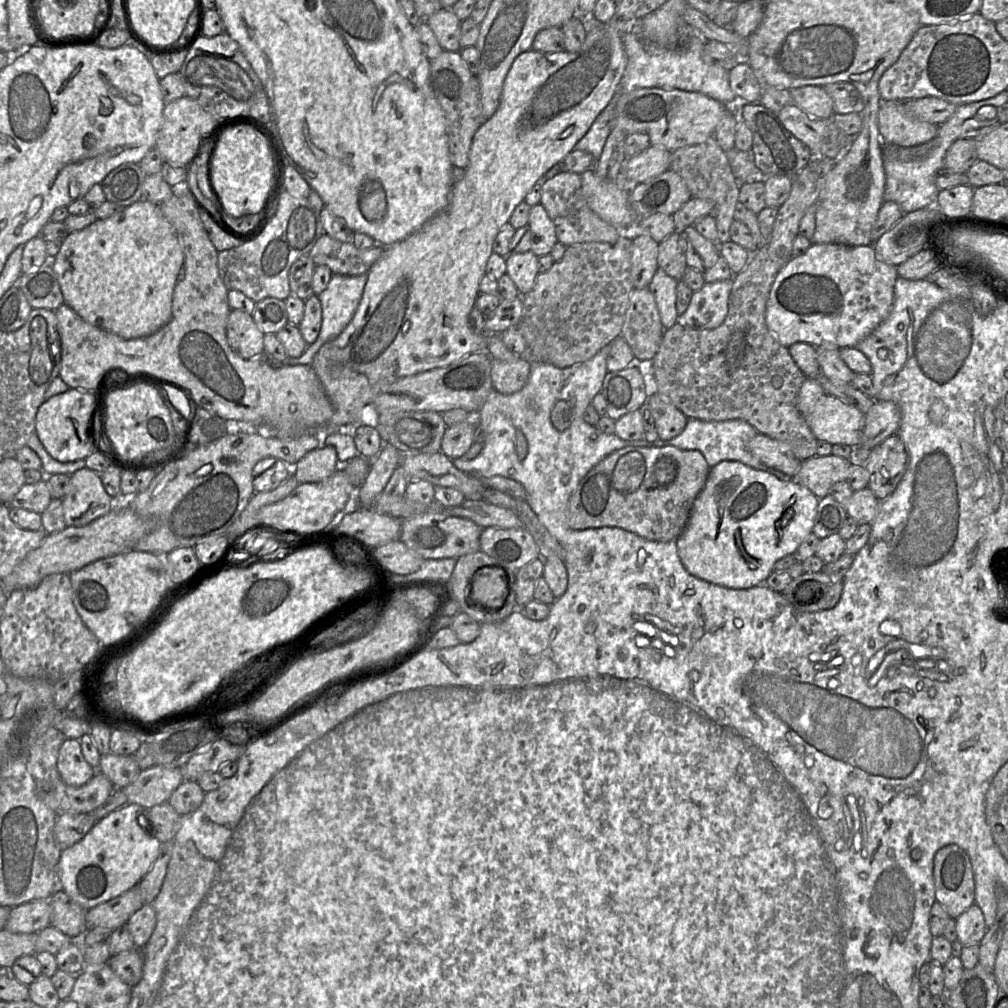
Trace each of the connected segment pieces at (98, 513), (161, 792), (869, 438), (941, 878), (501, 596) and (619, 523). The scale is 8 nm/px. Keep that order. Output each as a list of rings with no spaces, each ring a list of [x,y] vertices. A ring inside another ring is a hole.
[[[85,466],[70,475],[62,507],[66,526],[82,527],[113,510],[114,499],[106,492],[100,475]]]
[[[154,765],[141,770],[132,783],[121,789],[126,794],[129,803],[151,808],[167,802],[182,782],[183,776],[180,768]]]
[[[875,401],[865,413],[862,441],[858,447],[864,447],[871,451],[885,439],[898,432],[900,420],[900,410],[895,403]]]
[[[949,844],[934,855],[935,899],[950,918],[956,919],[975,903],[974,875],[970,858],[957,844]]]
[[[499,566],[476,570],[471,579],[471,599],[489,612],[499,610],[508,596],[508,576]]]
[[[627,446],[619,449],[600,462],[598,462],[579,482],[577,488],[571,495],[567,506],[567,523],[571,529],[584,530],[588,528],[599,527],[618,527],[627,531],[633,532],[642,538],[655,542],[671,542],[676,541],[685,528],[692,510],[693,503],[696,497],[701,492],[707,477],[710,472],[710,467],[705,460],[703,454],[697,450],[681,450],[675,446],[663,447],[635,447]]]

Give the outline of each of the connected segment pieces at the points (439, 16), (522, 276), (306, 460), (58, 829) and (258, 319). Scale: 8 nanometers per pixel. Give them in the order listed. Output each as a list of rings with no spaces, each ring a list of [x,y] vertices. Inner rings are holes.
[[[441,8],[424,20],[433,31],[439,45],[446,51],[460,52],[461,21],[450,8]]]
[[[531,250],[510,253],[506,257],[506,273],[515,283],[520,295],[525,295],[534,286],[536,277],[540,273],[538,258]]]
[[[322,444],[305,454],[295,466],[289,467],[299,484],[319,483],[330,477],[338,468],[338,457],[333,446]]]
[[[64,813],[57,817],[54,835],[64,850],[80,841],[94,826],[95,818],[88,813]]]
[[[272,297],[264,298],[255,303],[252,318],[263,334],[276,334],[288,322],[285,301]]]

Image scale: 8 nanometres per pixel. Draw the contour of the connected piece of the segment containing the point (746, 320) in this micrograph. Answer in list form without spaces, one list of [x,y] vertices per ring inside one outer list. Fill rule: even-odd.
[[[813,157],[793,179],[790,194],[778,209],[770,239],[759,245],[746,267],[733,276],[728,312],[723,323],[714,329],[692,329],[676,322],[671,328],[665,329],[658,352],[652,360],[655,391],[666,396],[688,419],[744,420],[758,433],[786,443],[800,461],[816,456],[818,443],[805,416],[797,408],[798,393],[807,377],[793,360],[789,348],[781,345],[769,330],[766,306],[777,274],[792,258],[792,247],[799,233],[800,221],[807,209],[816,205],[828,174],[837,161]]]

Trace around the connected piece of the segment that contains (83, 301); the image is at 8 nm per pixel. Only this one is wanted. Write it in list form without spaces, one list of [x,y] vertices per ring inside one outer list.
[[[141,199],[105,219],[70,232],[54,258],[50,258],[64,303],[87,323],[123,339],[151,335],[172,316],[174,287],[182,274],[184,252],[173,226],[162,215],[159,204]]]

